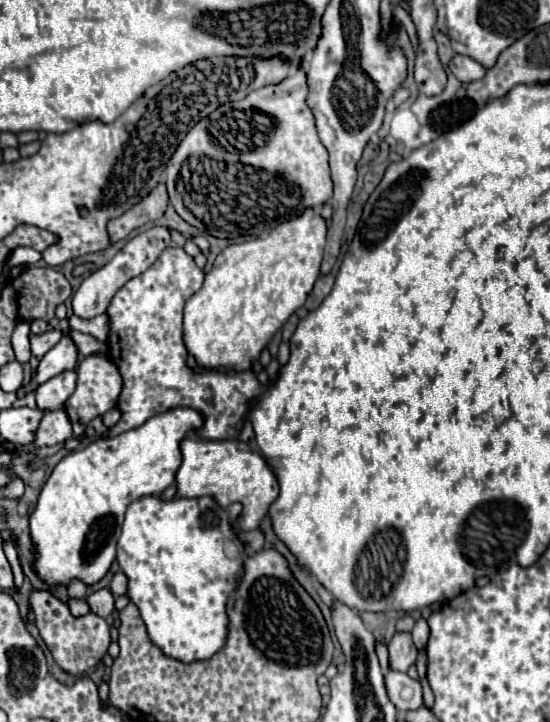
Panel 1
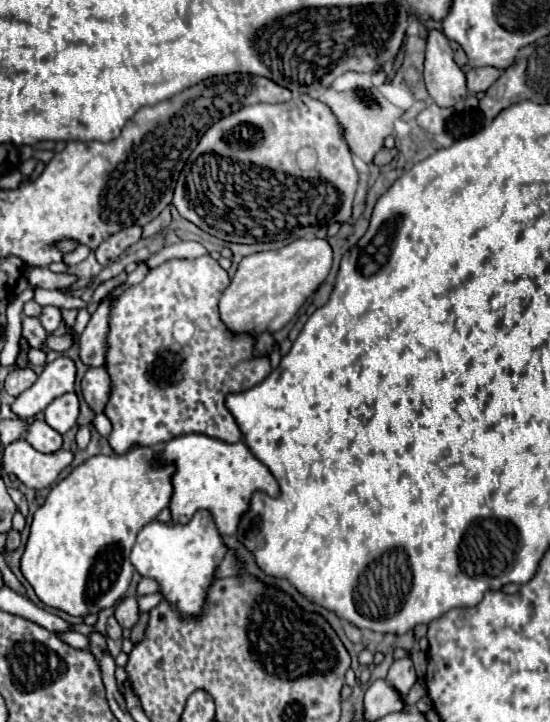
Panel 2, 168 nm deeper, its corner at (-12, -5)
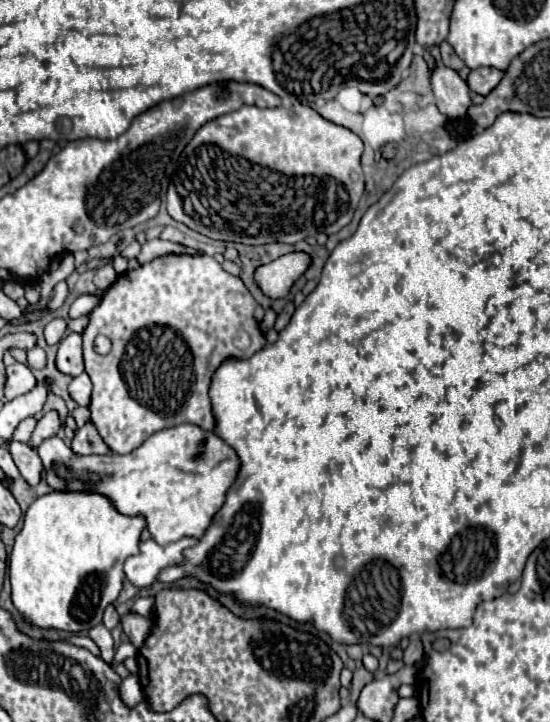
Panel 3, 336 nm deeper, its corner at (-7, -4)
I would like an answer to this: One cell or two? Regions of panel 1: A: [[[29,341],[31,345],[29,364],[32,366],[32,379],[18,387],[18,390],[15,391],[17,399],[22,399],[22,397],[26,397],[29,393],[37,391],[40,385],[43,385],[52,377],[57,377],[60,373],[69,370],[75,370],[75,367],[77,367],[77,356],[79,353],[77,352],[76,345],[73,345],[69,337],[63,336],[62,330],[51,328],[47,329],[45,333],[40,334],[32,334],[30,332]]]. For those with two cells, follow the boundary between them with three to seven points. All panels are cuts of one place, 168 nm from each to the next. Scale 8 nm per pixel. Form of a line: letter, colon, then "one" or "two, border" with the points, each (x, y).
A: two, border (62, 335), (46, 353), (32, 370)

